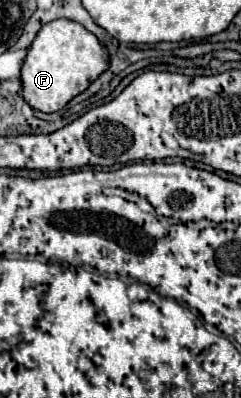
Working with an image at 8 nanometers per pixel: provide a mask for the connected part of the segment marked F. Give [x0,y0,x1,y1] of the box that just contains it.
[20,20,108,112]

